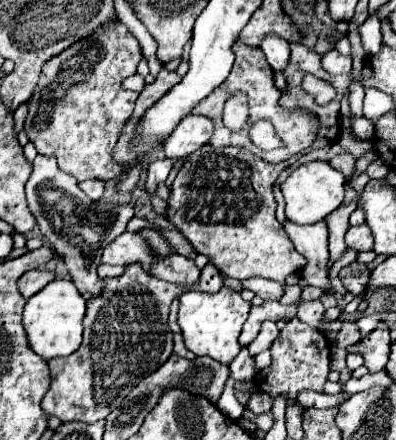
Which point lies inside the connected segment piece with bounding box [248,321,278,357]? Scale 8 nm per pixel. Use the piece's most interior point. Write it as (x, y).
(268, 334)

